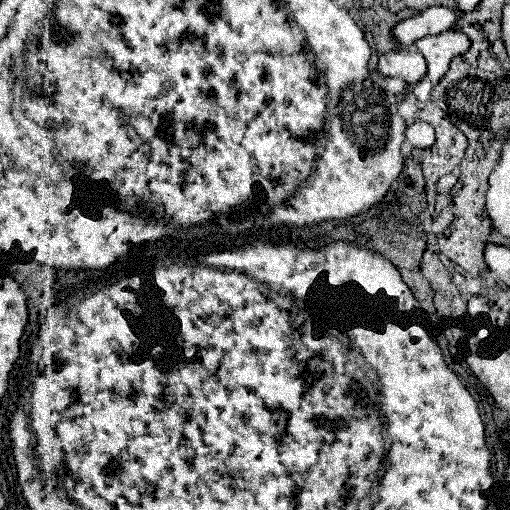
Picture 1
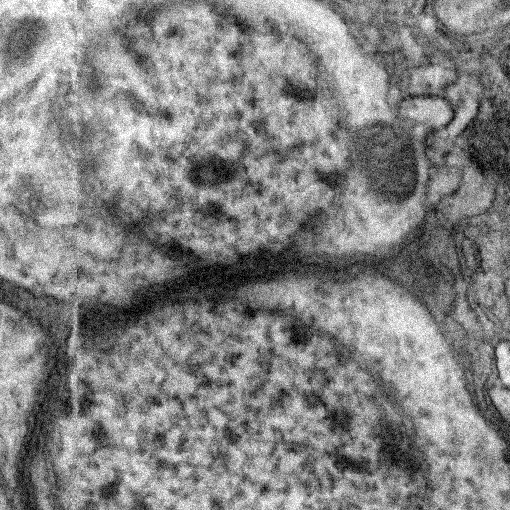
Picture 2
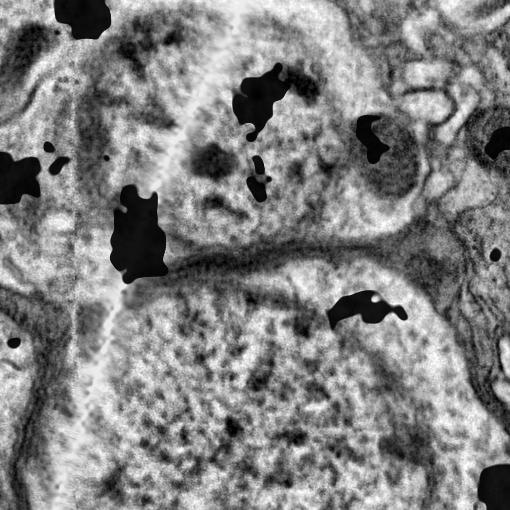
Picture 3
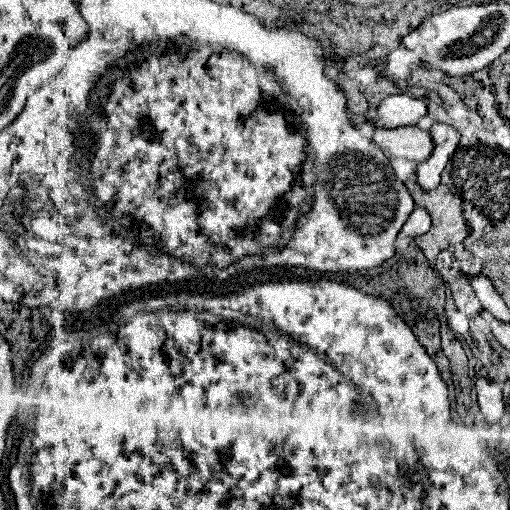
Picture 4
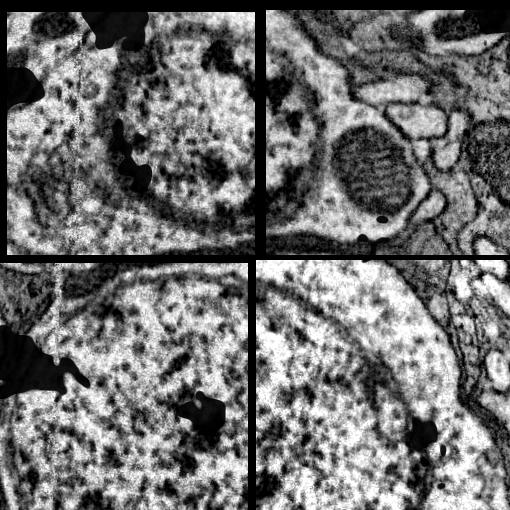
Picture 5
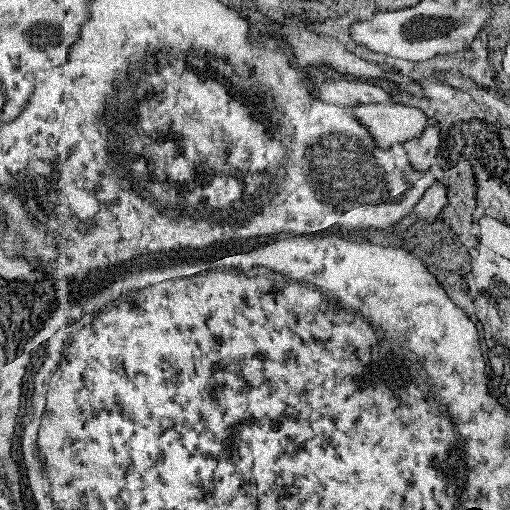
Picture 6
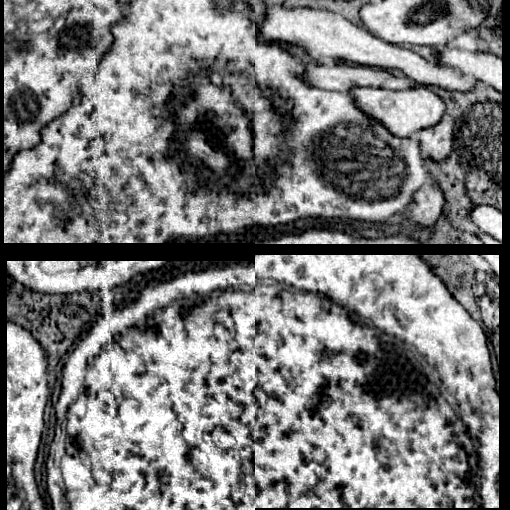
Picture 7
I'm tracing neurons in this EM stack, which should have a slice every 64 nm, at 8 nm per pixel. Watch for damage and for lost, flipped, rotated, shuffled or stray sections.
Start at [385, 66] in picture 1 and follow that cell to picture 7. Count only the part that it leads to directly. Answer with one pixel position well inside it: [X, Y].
[404, 112]

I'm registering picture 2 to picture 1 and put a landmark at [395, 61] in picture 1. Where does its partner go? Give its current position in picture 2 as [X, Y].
[424, 105]

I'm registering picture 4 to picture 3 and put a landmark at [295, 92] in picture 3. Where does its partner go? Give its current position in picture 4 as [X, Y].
[280, 124]

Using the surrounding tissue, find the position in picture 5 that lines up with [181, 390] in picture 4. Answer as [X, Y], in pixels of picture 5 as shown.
[182, 362]

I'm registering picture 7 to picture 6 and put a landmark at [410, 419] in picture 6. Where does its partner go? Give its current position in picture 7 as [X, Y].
[419, 425]

